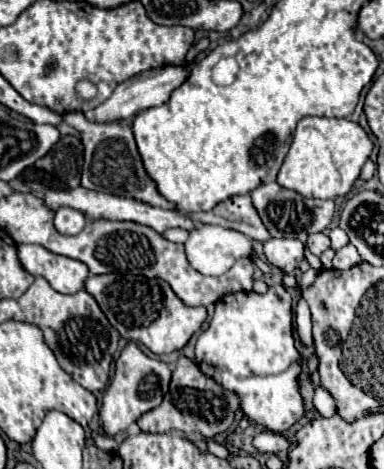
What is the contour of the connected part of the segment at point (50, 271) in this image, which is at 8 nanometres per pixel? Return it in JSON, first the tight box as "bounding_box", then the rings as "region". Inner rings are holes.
{"bounding_box":[19,244,89,294],"region":[[[27,244],[19,246],[19,260],[33,276],[43,276],[57,292],[73,294],[83,288],[89,268],[73,258],[49,252],[43,246]]]}

